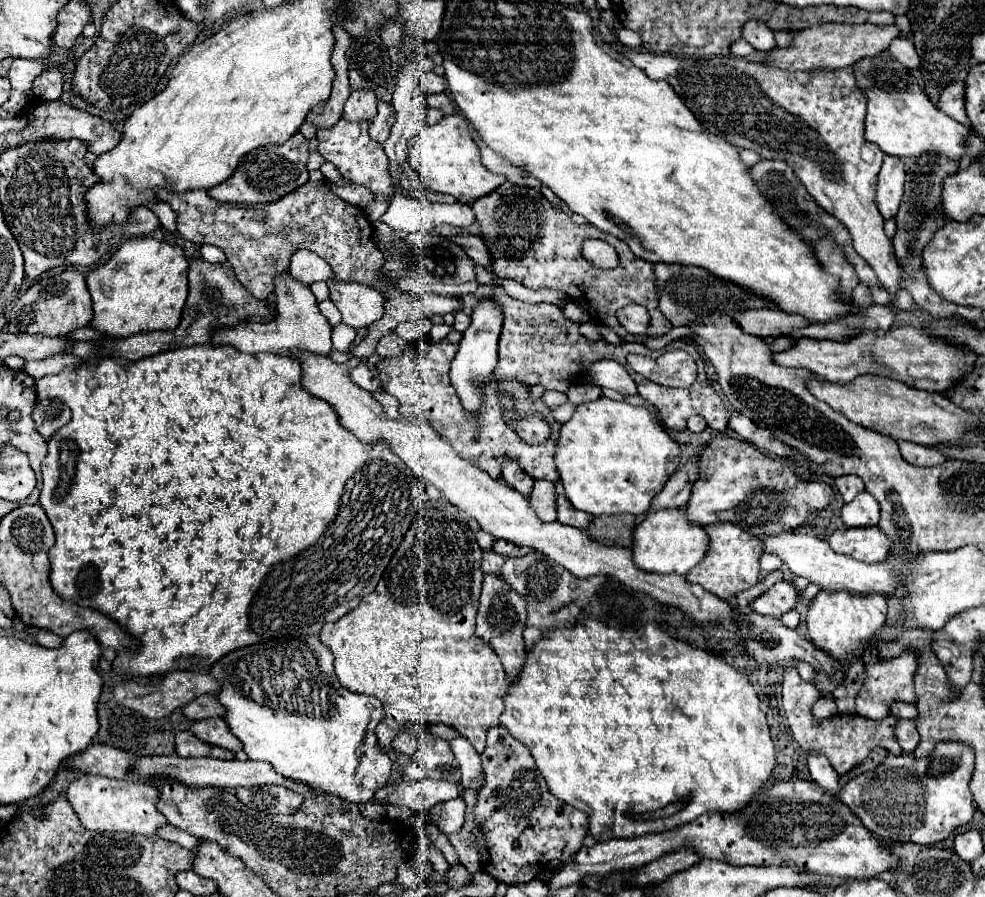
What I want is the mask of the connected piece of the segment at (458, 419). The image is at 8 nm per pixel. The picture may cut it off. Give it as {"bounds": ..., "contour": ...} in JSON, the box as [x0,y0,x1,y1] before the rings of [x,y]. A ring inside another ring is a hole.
{"bounds":[376,338,560,482],"contour":[[[420,338],[416,342],[410,342],[400,356],[382,358],[376,364],[384,392],[388,388],[388,394],[392,394],[400,402],[398,412],[402,414],[402,418],[410,416],[410,414],[418,414],[418,416],[426,418],[452,444],[452,448],[456,448],[456,452],[460,452],[460,456],[466,456],[466,460],[480,464],[480,468],[484,468],[492,478],[500,476],[500,468],[506,460],[516,460],[520,464],[520,468],[534,480],[558,482],[554,454],[556,454],[560,422],[556,422],[554,416],[550,416],[548,424],[550,424],[552,432],[550,432],[550,438],[546,444],[540,444],[540,446],[526,444],[524,440],[520,440],[520,436],[516,436],[516,432],[512,432],[512,428],[508,428],[508,424],[504,424],[504,420],[500,416],[498,396],[496,396],[498,386],[490,388],[488,384],[484,384],[484,390],[482,390],[484,404],[476,410],[476,414],[464,410],[460,404],[460,398],[456,396],[456,388],[452,388],[452,382],[448,376],[450,362],[457,351],[458,345],[451,344],[448,340],[440,340],[440,342],[432,344],[428,338]]]}

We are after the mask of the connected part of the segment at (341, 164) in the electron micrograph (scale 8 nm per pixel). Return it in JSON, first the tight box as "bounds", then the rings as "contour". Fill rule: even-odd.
{"bounds":[318,120,404,196],"contour":[[[338,120],[336,126],[328,130],[318,130],[318,152],[338,168],[344,180],[358,186],[366,186],[372,194],[392,196],[394,192],[404,192],[404,188],[392,182],[390,168],[388,168],[390,162],[388,158],[384,158],[382,144],[374,142],[368,136],[368,126],[370,124],[348,124],[346,120]]]}

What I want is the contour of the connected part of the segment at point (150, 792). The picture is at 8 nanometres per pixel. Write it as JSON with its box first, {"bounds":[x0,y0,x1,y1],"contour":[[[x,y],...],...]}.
{"bounds":[66,774,166,834],"contour":[[[82,774],[78,780],[70,782],[66,798],[74,808],[80,824],[96,832],[130,832],[130,834],[156,834],[160,824],[166,824],[164,816],[156,810],[158,790],[148,784],[136,784],[106,776]]]}

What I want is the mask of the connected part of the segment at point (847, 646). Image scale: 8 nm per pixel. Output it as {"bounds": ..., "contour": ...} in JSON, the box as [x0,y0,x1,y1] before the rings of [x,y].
{"bounds":[806,590,888,660],"contour":[[[820,590],[808,608],[808,616],[806,616],[808,636],[820,650],[840,660],[840,656],[848,656],[848,652],[856,652],[856,648],[860,648],[862,640],[868,634],[876,634],[884,626],[886,612],[888,612],[888,606],[882,594],[876,594],[876,592],[852,594],[848,590],[836,590],[836,592]]]}

